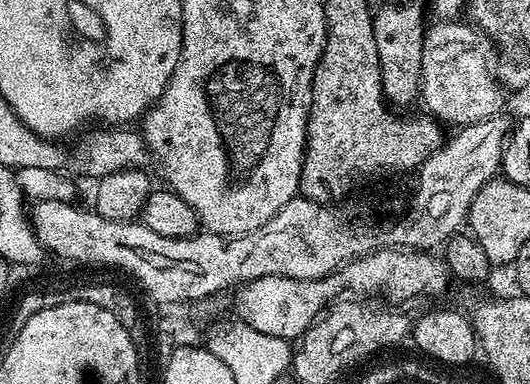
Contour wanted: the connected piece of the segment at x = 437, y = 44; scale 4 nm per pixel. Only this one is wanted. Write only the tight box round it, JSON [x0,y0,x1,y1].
[420,19,503,127]

